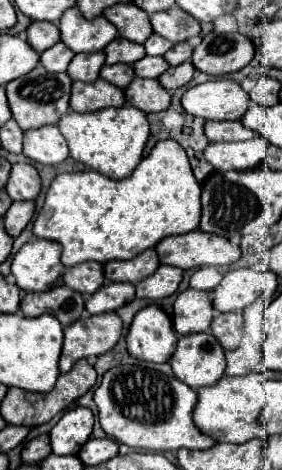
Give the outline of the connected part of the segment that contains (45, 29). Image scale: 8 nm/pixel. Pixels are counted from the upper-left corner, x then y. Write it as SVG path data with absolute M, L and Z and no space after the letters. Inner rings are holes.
M31 22L27 28L27 42L37 52L43 52L61 40L59 28L53 22Z

